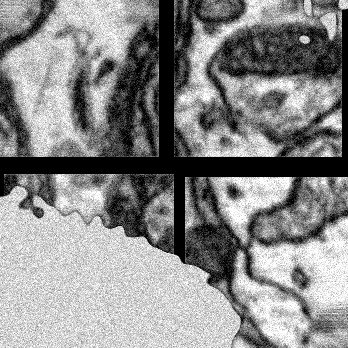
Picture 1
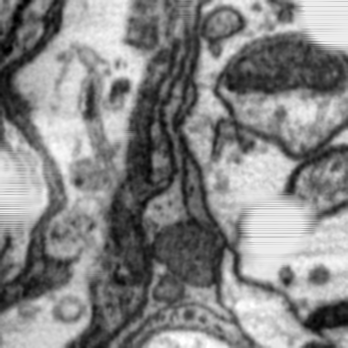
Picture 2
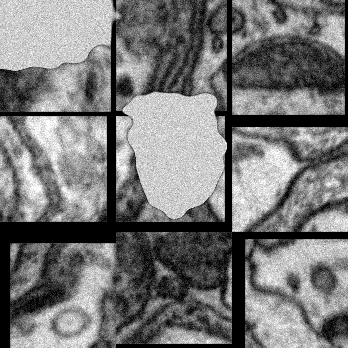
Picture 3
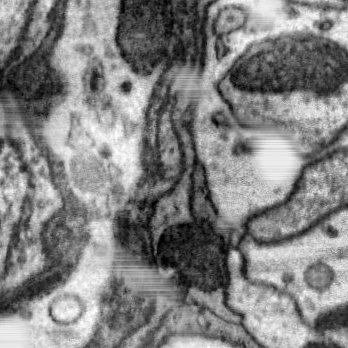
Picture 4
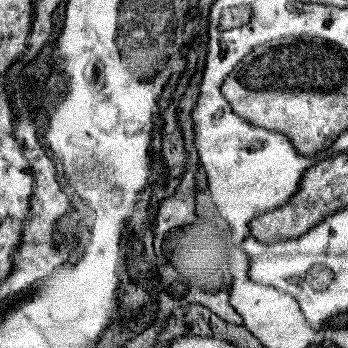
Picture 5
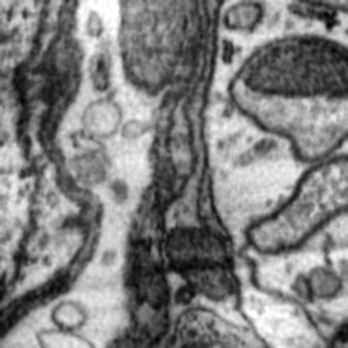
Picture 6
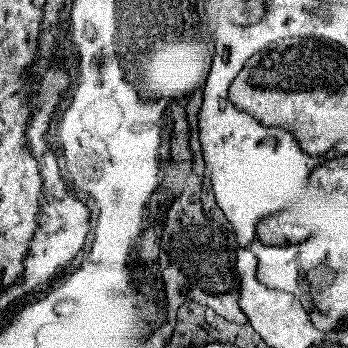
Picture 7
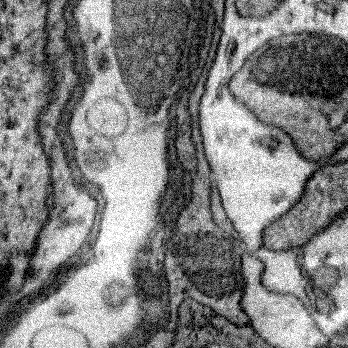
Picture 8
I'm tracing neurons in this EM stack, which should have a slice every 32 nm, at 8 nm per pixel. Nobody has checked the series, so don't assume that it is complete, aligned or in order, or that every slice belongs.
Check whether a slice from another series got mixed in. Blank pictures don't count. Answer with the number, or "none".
none

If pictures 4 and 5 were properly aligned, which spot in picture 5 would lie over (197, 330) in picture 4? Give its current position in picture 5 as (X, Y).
(197, 330)

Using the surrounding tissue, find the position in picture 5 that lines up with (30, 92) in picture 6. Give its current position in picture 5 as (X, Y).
(27, 93)

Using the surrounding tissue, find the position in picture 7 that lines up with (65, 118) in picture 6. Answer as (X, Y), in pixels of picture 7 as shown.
(64, 118)

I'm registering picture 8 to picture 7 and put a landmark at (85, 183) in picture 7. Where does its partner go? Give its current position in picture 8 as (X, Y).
(91, 177)

